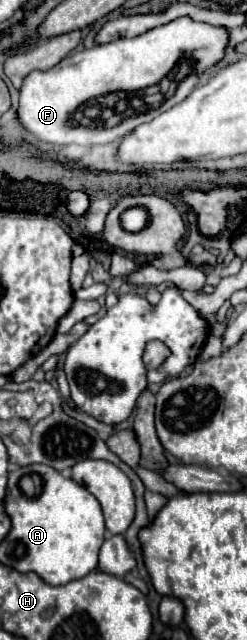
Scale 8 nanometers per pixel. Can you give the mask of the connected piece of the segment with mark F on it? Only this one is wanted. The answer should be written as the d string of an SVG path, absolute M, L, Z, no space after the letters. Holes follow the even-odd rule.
M179 17L143 35L131 39L117 39L105 45L83 49L71 57L65 57L61 63L57 63L53 69L45 73L29 73L29 77L25 77L21 85L21 99L17 111L19 121L25 125L25 129L35 133L37 139L53 145L77 143L93 147L119 141L133 133L137 125L153 121L163 111L187 99L193 87L197 87L199 77L225 57L229 41L231 31L223 25L211 25L195 21L191 17ZM165 77L175 77L173 81L177 83L177 91L159 109L135 115L135 119L121 121L119 125L109 129L81 127L73 121L75 111L89 99L97 99L101 95L115 91L139 91L155 83L161 83L161 79Z

